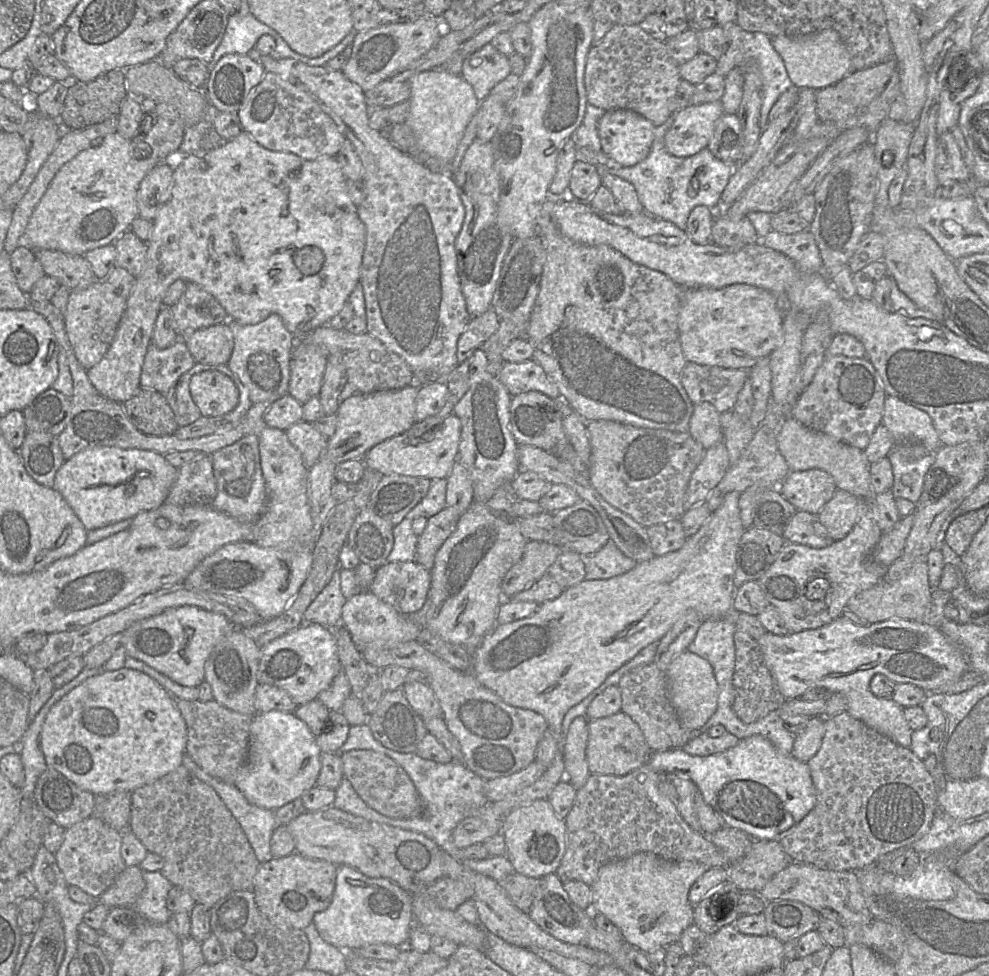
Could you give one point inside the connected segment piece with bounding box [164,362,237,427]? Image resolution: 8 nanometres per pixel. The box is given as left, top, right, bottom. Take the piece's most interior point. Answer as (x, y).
(179, 398)

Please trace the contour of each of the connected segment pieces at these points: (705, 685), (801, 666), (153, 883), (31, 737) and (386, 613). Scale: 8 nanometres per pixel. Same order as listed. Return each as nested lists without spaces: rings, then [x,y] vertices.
[[[686,650],[671,661],[665,672],[670,701],[682,726],[689,730],[697,730],[704,726],[718,705],[718,684],[711,664]]]
[[[840,616],[829,624],[816,629],[786,635],[776,635],[767,631],[758,639],[758,643],[766,666],[784,698],[799,699],[804,692],[816,687],[824,688],[830,693],[843,694],[848,701],[846,711],[852,717],[903,747],[911,745],[912,734],[912,730],[904,718],[904,708],[891,698],[879,698],[871,692],[870,682],[873,676],[882,674],[895,684],[913,684],[928,693],[957,681],[970,670],[970,664],[964,651],[939,628],[908,619],[890,619],[862,627],[854,625],[845,617]]]
[[[159,870],[143,871],[142,875],[146,886],[141,895],[139,896],[138,900],[134,903],[132,907],[119,907],[119,908],[131,908],[135,910],[142,918],[144,918],[145,920],[147,920],[152,924],[166,924],[171,916],[171,913],[167,908],[166,902],[167,902],[167,895],[169,890],[171,889],[172,884],[161,874]]]
[[[103,667],[83,669],[73,680],[57,688],[28,725],[18,745],[18,753],[24,768],[24,780],[19,788],[22,796],[33,798],[33,792],[40,775],[47,769],[43,752],[40,748],[40,734],[45,718],[51,707],[72,689],[87,678],[106,672]]]
[[[362,591],[348,598],[342,608],[342,625],[350,633],[353,642],[361,651],[366,646],[392,648],[398,644],[416,640],[422,627],[408,615],[397,611],[370,591]]]

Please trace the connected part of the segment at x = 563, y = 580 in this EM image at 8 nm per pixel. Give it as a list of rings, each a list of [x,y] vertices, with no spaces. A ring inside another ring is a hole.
[[[562,550],[547,571],[547,574],[564,589],[583,581],[585,573],[582,556],[570,550]]]

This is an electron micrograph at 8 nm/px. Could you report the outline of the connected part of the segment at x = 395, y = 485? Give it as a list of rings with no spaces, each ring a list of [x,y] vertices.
[[[383,475],[366,506],[396,526],[425,497],[430,484],[431,479],[425,477]]]

